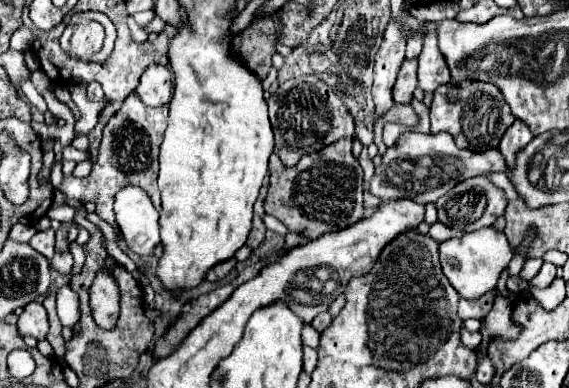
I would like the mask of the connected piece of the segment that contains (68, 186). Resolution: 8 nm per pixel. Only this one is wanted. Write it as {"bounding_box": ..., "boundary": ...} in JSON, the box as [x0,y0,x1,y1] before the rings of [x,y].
{"bounding_box":[56,92,168,228],"boundary":[[[132,92],[124,100],[120,112],[106,124],[100,144],[100,154],[92,166],[90,176],[88,178],[64,176],[62,184],[56,190],[62,192],[68,200],[82,200],[82,202],[94,200],[98,216],[114,228],[118,226],[114,224],[112,204],[122,184],[138,184],[140,188],[144,188],[152,198],[152,204],[160,210],[160,192],[156,186],[156,178],[158,178],[158,150],[164,138],[166,118],[168,118],[168,108],[148,108]]]}

